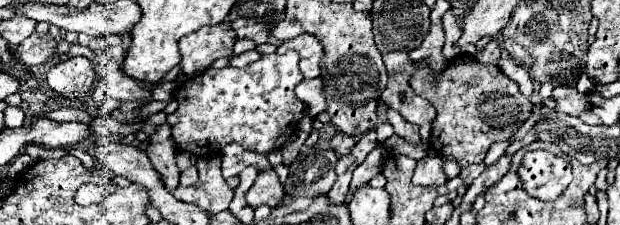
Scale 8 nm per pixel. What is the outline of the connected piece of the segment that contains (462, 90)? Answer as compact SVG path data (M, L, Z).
M458 55L436 79L438 87L428 87L426 69L418 69L410 85L416 95L436 107L430 145L438 155L454 157L460 167L482 163L486 151L496 141L506 141L532 113L532 103L518 91L518 85L508 79L496 65L484 65L470 55Z

